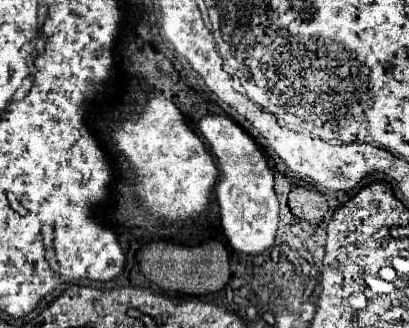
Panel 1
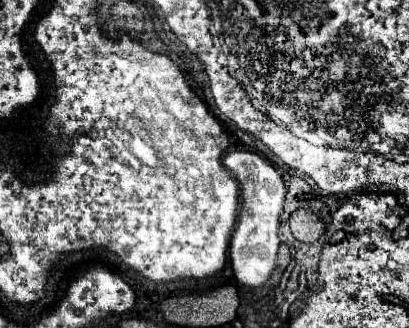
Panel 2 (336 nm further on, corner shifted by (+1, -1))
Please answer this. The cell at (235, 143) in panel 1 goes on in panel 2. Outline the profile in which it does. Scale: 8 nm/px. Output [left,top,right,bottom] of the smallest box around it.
[223,150,285,288]

